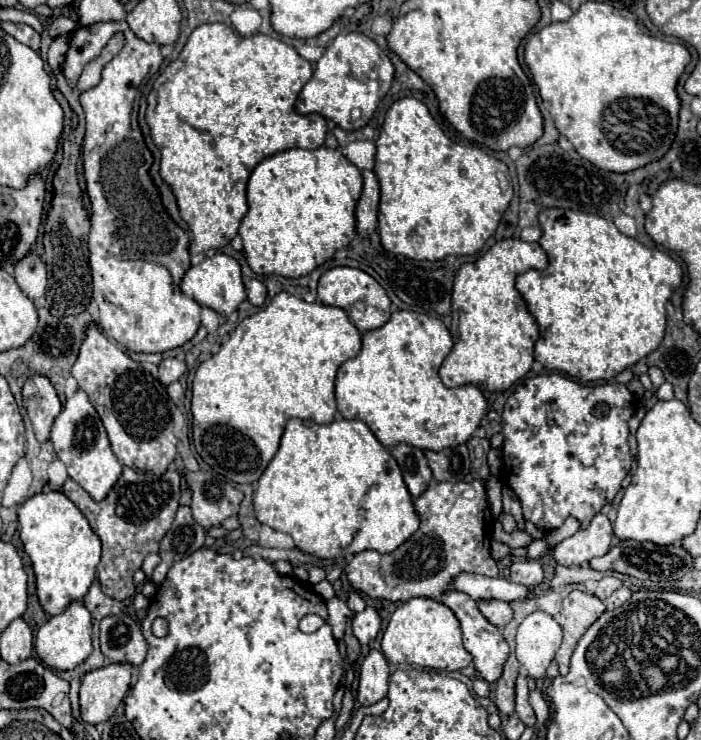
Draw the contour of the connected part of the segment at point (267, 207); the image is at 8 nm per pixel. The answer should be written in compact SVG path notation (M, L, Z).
M320 146L316 150L292 148L264 158L250 174L248 180L248 212L240 224L244 254L256 274L278 274L298 278L310 274L314 268L334 256L334 250L346 248L356 238L354 208L362 194L362 174L346 160L338 148Z

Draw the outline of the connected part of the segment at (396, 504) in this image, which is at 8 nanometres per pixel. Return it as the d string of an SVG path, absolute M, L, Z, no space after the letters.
M290 418L280 448L254 492L258 522L290 534L296 548L318 558L346 558L362 550L394 552L420 524L392 454L362 420L316 424Z

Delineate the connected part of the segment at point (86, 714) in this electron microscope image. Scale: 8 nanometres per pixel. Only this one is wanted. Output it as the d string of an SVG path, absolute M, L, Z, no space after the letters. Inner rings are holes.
M110 664L88 672L80 686L80 716L88 724L106 722L124 700L132 682L130 664Z

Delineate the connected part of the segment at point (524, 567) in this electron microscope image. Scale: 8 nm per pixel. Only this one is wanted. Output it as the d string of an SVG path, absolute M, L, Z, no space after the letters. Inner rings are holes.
M518 560L510 566L510 580L514 584L534 588L542 582L542 578L544 578L544 572L538 560Z

